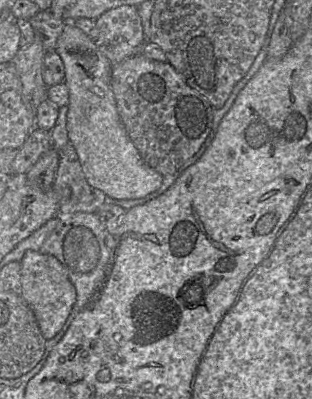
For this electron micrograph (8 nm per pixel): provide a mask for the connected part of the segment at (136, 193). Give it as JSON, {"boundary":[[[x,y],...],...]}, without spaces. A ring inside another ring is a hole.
{"boundary":[[[65,22],[56,44],[56,53],[63,61],[64,83],[69,91],[67,133],[87,182],[102,191],[106,197],[113,199],[139,199],[157,191],[163,182],[163,176],[149,167],[141,158],[119,117],[111,88],[111,73],[114,66],[99,51],[95,42],[71,22]]]}

